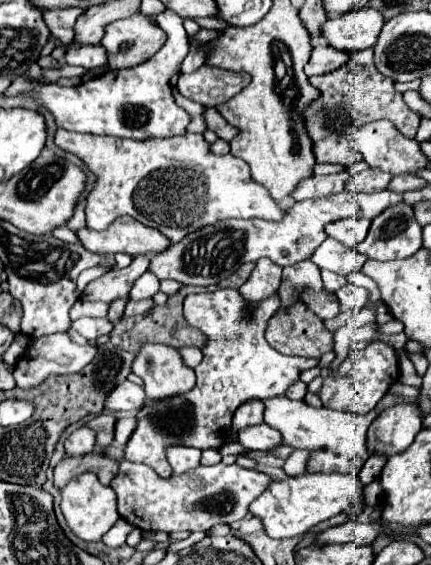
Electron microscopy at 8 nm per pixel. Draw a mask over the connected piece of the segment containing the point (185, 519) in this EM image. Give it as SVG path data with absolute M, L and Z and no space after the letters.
M109 445L103 449L115 461L119 461L121 469L119 475L111 481L111 489L117 495L119 515L127 519L131 525L139 527L141 531L209 531L213 525L219 523L233 523L243 519L249 505L265 491L269 485L269 477L255 469L243 469L239 465L225 465L217 463L211 467L199 465L197 469L173 475L169 479L161 479L155 471L147 465L131 463L123 457L123 449Z

